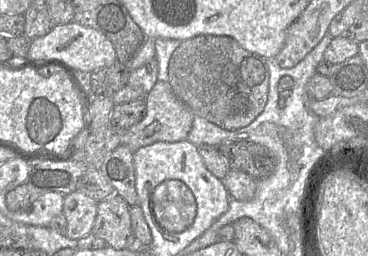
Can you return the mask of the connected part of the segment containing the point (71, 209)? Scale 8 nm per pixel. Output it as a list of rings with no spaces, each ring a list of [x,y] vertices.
[[[77,190],[64,196],[63,214],[67,220],[66,237],[78,240],[91,233],[97,215],[97,203]]]

